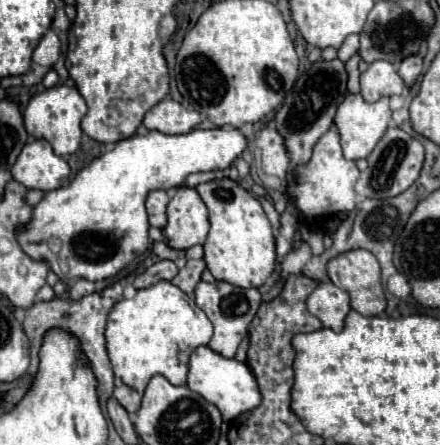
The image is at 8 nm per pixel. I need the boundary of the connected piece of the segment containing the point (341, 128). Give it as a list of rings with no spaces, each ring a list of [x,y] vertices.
[[[347,93],[343,103],[339,105],[337,109],[337,115],[335,115],[335,127],[339,131],[339,137],[341,137],[341,147],[343,147],[343,155],[349,159],[349,161],[359,161],[359,159],[365,159],[375,143],[383,137],[383,131],[387,129],[391,121],[391,109],[389,109],[389,97],[383,97],[375,103],[367,103],[363,101],[361,95],[353,95],[353,93]]]

